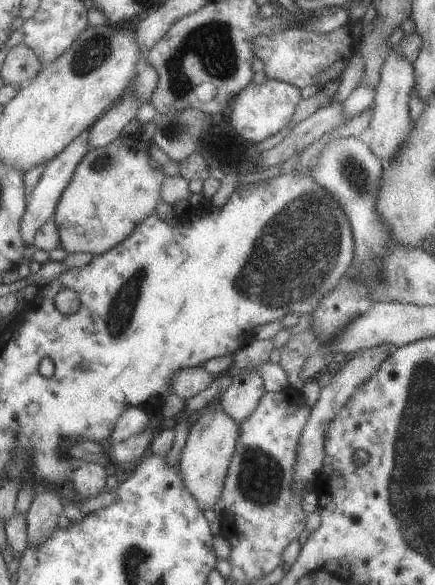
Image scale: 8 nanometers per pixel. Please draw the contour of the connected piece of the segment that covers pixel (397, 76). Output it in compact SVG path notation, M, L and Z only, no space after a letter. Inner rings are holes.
M387 50L385 60L379 68L379 82L374 87L374 98L371 104L373 113L369 120L369 151L376 157L382 166L387 166L393 160L393 154L401 148L405 138L409 136L409 92L413 87L413 64L407 62L399 52Z

